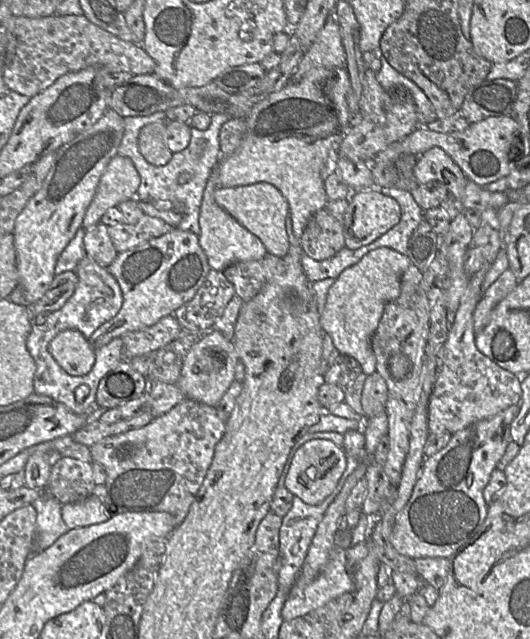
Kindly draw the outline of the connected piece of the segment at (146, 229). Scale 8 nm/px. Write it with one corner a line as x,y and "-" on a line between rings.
144,214
136,224
108,226
108,234
116,251
121,253
172,229
164,221

